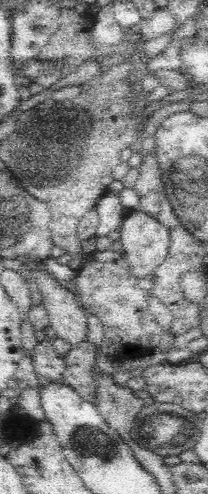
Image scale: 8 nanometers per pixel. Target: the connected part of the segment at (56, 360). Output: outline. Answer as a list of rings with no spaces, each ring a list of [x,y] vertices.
[[[50,341],[39,343],[37,348],[29,354],[34,360],[34,368],[40,379],[46,379],[53,385],[64,385],[64,371],[66,371],[66,362],[58,353],[54,352]]]

